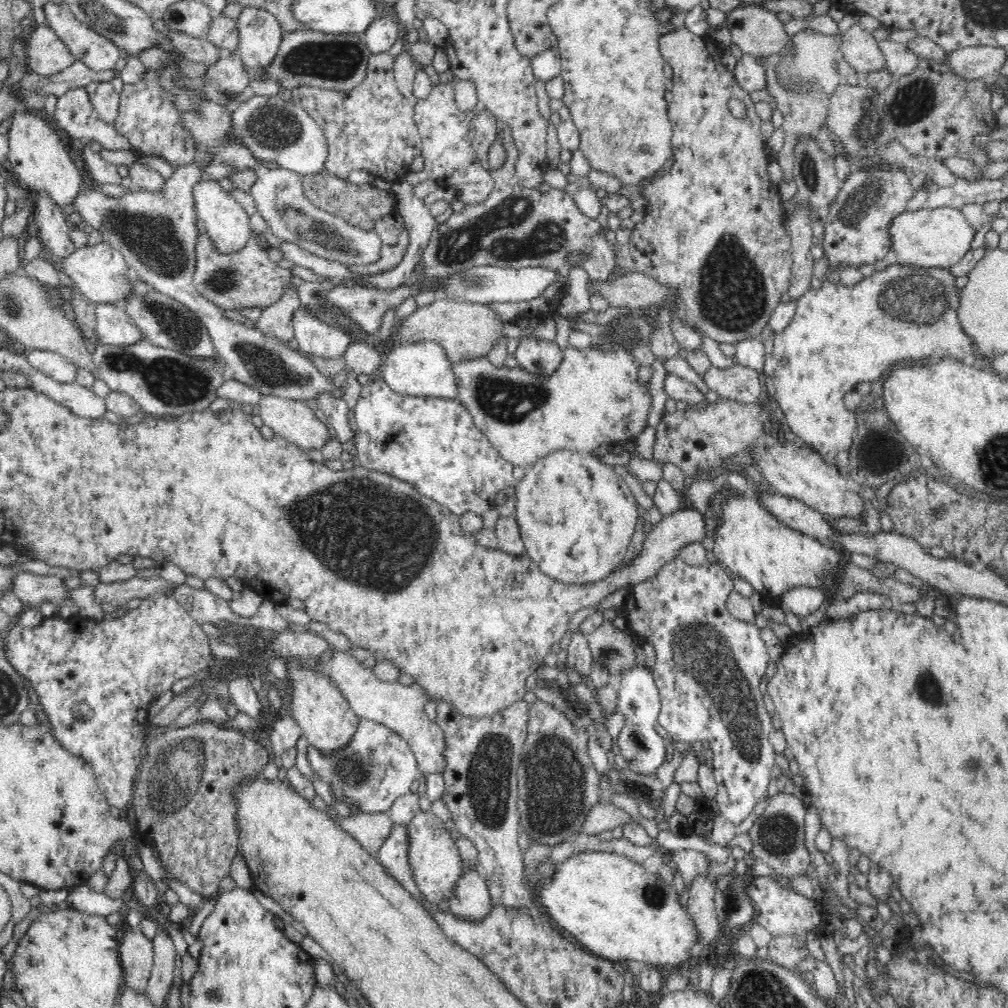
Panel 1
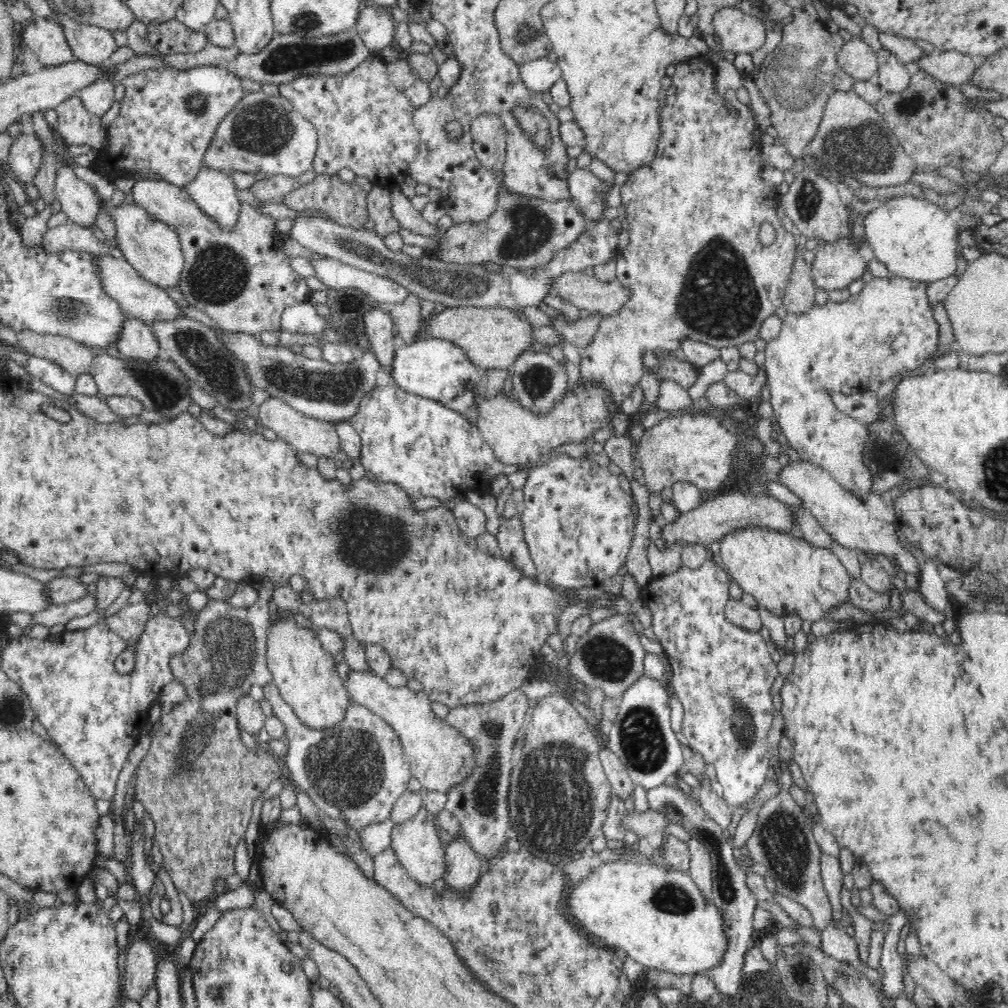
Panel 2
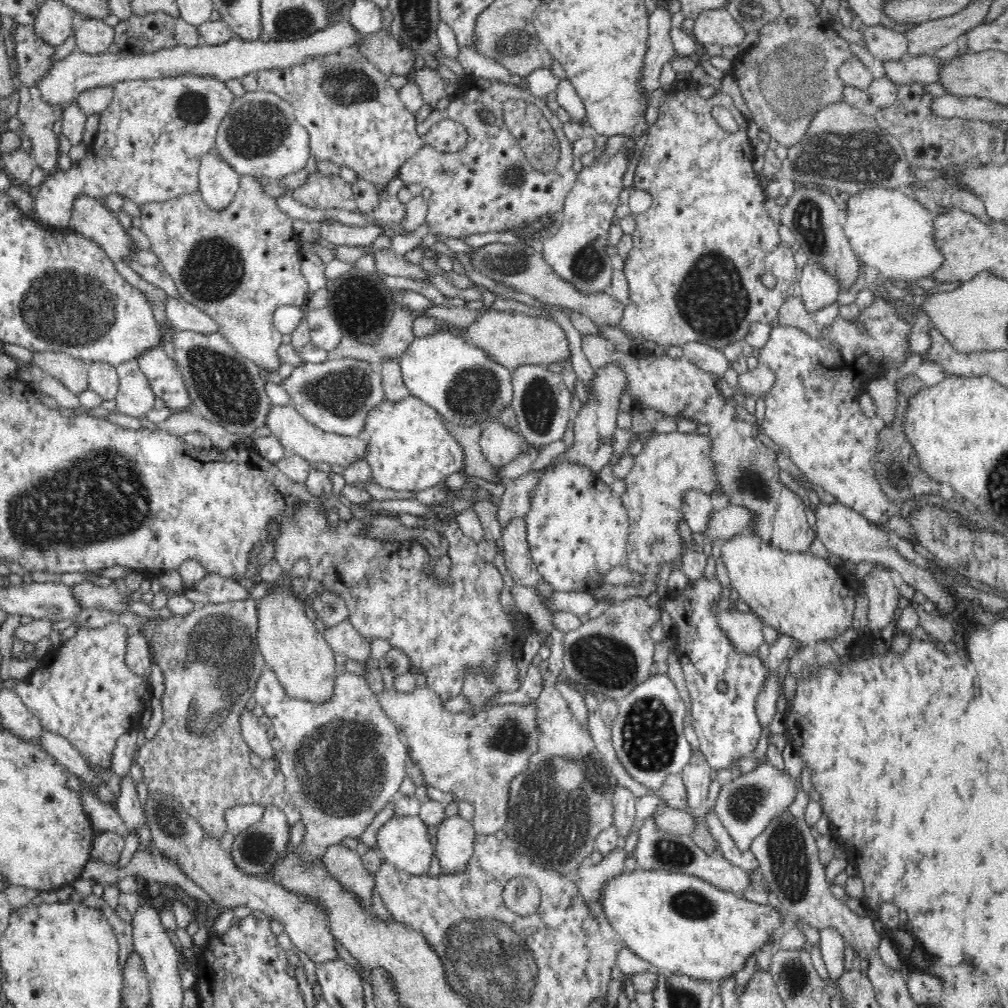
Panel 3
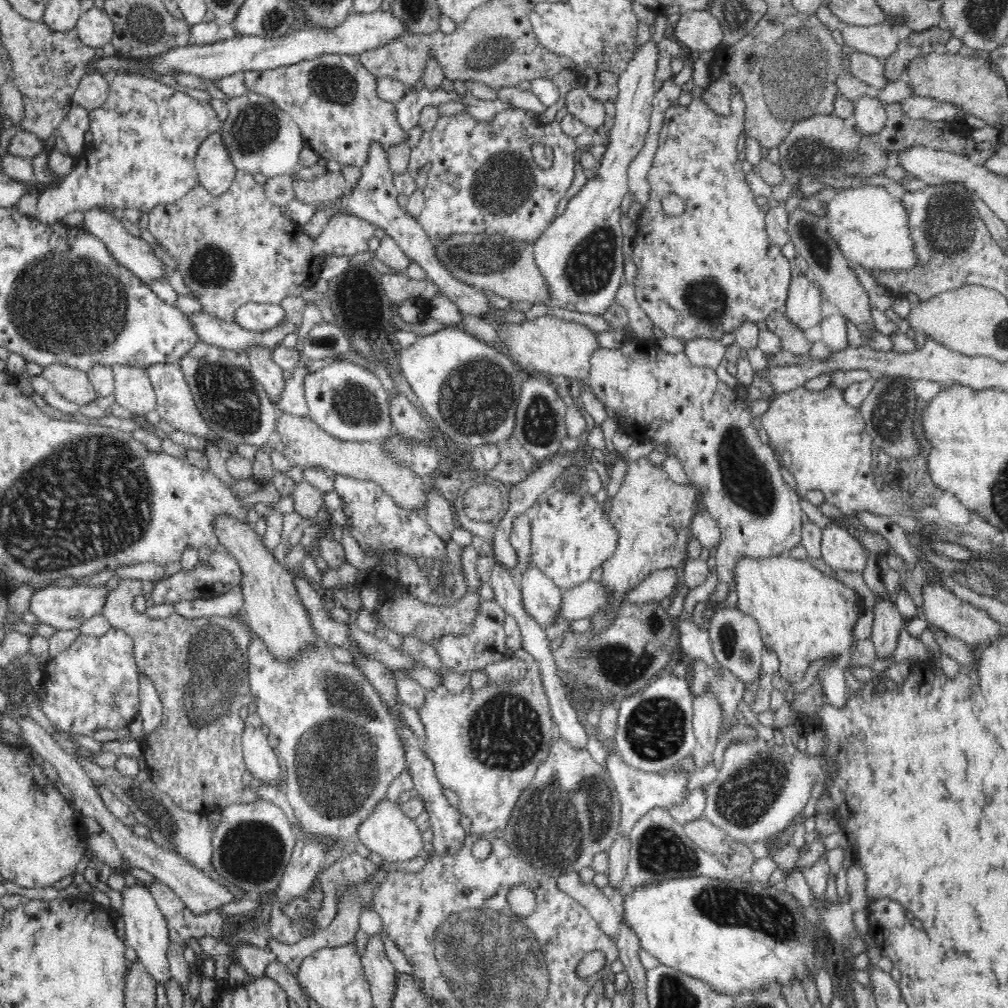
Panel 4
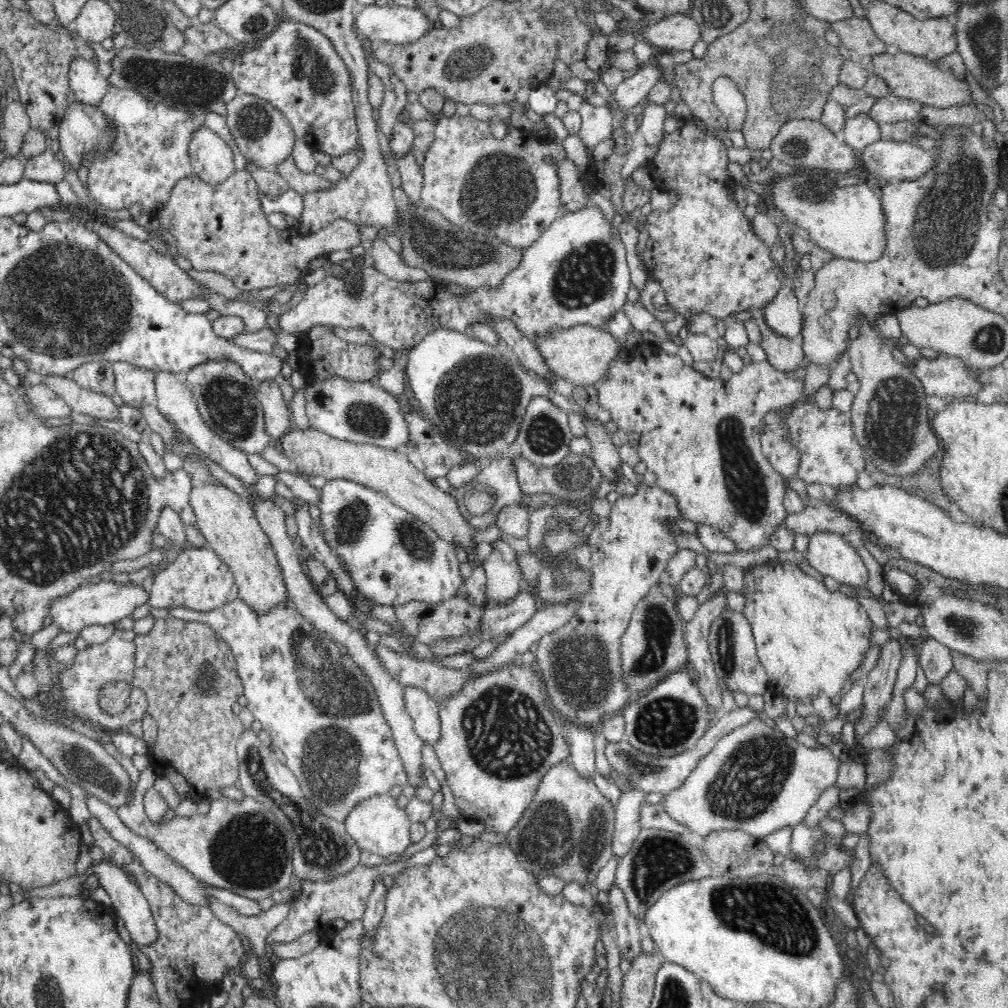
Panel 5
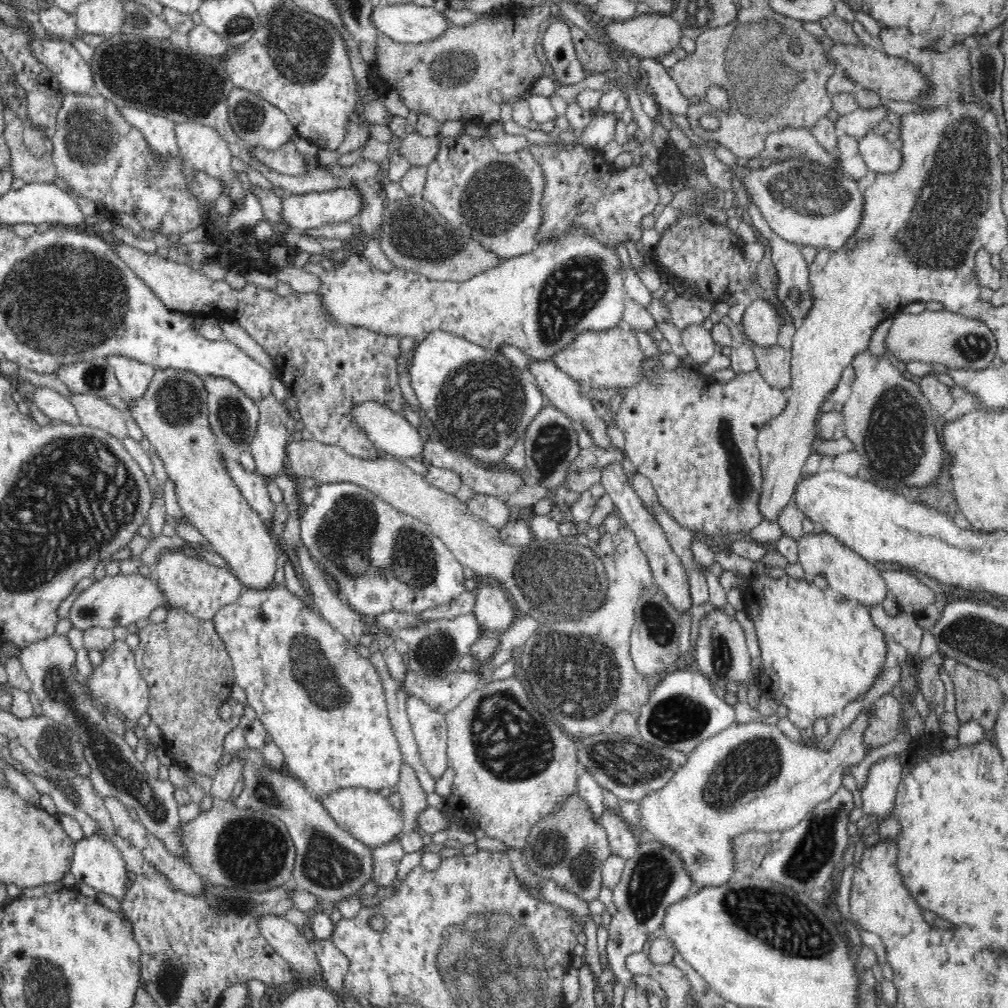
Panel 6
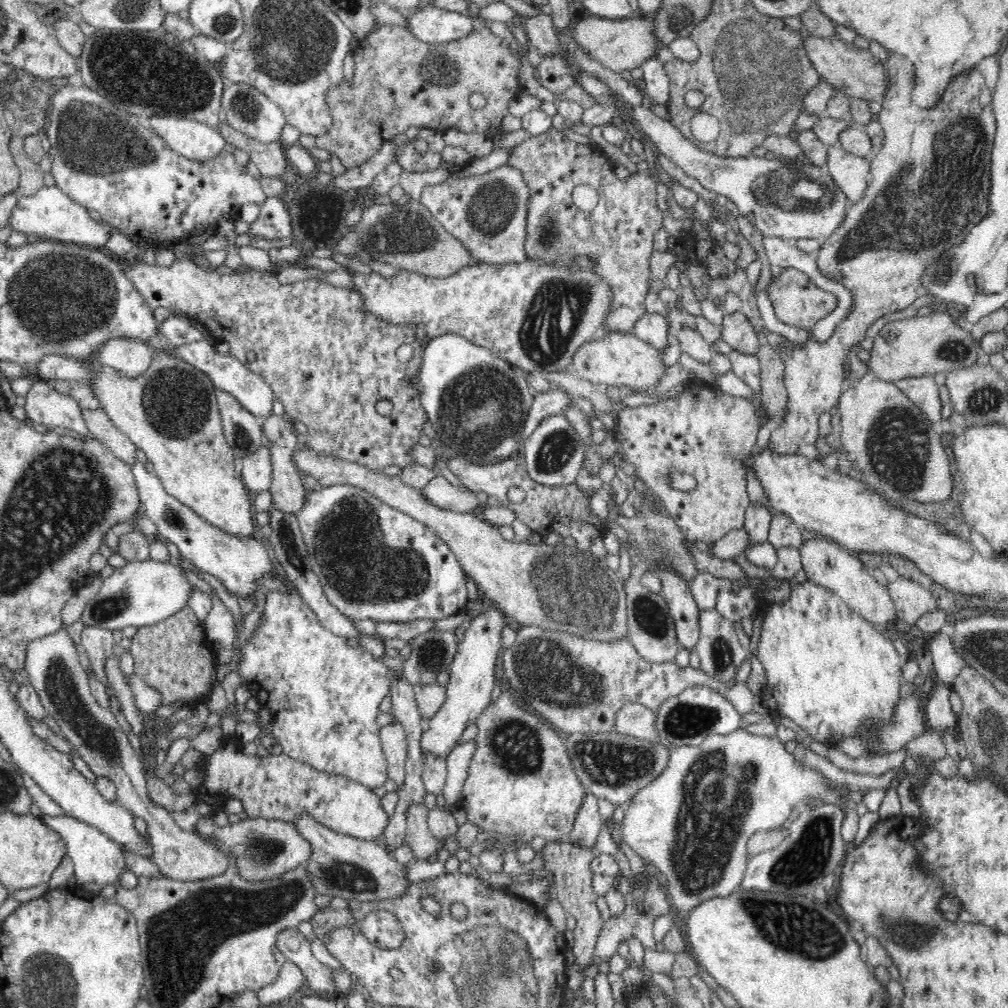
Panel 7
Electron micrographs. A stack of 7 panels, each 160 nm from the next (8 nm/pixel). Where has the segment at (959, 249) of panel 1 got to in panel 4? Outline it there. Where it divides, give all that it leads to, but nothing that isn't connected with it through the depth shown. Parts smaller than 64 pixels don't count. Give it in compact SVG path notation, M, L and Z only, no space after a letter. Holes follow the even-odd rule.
M857 184L838 192L829 202L824 216L827 232L836 240L842 255L873 273L910 270L918 264L914 240L908 227L908 213L902 199L873 185Z

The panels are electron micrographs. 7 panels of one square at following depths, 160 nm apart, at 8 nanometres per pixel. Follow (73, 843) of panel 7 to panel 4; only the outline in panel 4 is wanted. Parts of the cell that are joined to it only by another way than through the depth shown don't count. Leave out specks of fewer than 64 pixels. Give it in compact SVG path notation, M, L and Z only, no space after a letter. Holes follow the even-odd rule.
M137 883L134 886L125 887L122 892L120 900L122 902L122 915L120 918L124 921L126 929L126 945L131 946L136 951L138 962L144 966L158 987L163 990L163 984L171 978L168 958L166 958L171 941L164 915L161 914L154 896L146 885Z

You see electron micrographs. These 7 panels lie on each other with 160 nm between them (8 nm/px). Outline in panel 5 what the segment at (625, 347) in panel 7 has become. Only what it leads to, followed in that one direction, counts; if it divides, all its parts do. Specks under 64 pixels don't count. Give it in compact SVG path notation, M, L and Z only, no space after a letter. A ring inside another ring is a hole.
M590 325L556 329L543 337L531 338L531 341L538 347L553 374L583 387L587 384L597 386L602 378L607 377L610 361L626 351L624 342L614 339L608 330Z

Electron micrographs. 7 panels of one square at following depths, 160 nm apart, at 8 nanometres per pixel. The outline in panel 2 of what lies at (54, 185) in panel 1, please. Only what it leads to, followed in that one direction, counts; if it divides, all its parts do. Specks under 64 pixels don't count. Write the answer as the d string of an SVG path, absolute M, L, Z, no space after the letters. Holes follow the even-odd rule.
M21 133L14 137L7 157L14 179L22 185L33 182L40 170L43 156L44 147L42 141L38 141L36 133ZM70 160L60 161L55 174L55 194L62 214L82 226L94 226L98 210L104 202L95 187L74 173Z

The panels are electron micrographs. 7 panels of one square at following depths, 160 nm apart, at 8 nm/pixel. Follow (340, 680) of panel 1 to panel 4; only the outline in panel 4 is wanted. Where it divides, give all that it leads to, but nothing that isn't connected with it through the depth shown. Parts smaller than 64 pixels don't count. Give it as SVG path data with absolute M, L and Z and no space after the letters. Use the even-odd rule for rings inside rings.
M534 661L527 666L527 673L519 683L496 684L494 681L490 681L489 685L478 689L477 691L471 691L470 686L468 685L460 694L453 694L441 684L432 690L426 691L423 705L419 708L420 710L417 710L426 734L426 740L424 740L424 745L422 745L421 749L423 750L423 753L432 760L439 784L443 788L448 788L448 790L456 792L458 795L458 811L460 811L460 814L470 817L470 820L472 821L470 832L475 835L482 836L494 834L495 831L502 831L506 828L506 825L511 820L512 811L516 806L516 801L518 800L520 793L530 784L530 782L532 782L532 776L534 776L536 768L538 768L540 762L548 756L553 740L556 738L556 725L551 714L549 700L541 678L540 666Z

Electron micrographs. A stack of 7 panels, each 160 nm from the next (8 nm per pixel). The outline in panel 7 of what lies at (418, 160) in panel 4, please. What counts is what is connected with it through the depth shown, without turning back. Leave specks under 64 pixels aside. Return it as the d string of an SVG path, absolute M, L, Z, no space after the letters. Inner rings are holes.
M508 163L494 166L479 175L451 175L442 182L427 183L421 188L421 203L444 229L460 240L475 262L501 265L527 260L524 242L527 238L530 189L523 171Z

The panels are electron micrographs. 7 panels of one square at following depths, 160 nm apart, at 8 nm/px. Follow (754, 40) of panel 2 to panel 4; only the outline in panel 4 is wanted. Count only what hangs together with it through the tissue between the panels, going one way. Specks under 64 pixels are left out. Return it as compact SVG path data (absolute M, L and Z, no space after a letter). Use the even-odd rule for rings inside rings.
M687 10L677 24L670 26L669 35L676 37L691 58L702 51L717 50L724 38L718 18L706 10Z

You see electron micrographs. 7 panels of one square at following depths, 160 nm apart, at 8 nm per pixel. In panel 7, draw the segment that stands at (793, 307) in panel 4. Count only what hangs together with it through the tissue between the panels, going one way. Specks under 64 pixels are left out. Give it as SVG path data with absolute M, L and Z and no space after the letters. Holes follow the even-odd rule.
M741 311L726 314L721 322L722 338L730 347L744 354L756 354L762 340L755 324Z

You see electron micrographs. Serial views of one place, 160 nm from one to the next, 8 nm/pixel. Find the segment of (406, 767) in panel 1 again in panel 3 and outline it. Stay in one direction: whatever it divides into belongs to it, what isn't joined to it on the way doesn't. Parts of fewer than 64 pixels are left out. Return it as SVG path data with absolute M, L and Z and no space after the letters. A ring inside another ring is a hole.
M264 666L260 678L257 678L253 697L272 720L274 736L283 744L276 759L284 775L288 796L300 811L300 821L306 826L301 845L293 850L298 853L302 865L309 865L312 861L322 859L328 846L341 844L349 836L360 837L376 814L398 795L398 788L406 778L407 745L398 727L379 705L368 682L364 684L360 675L350 676L350 673L340 671L332 690L332 698L318 704L302 698L290 698L276 673Z

